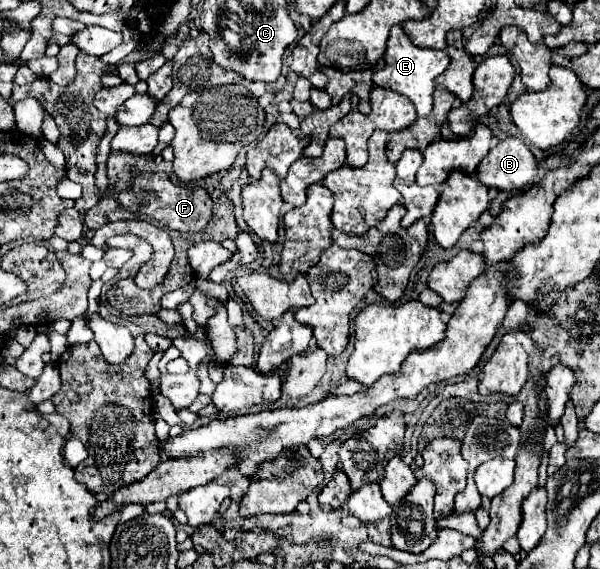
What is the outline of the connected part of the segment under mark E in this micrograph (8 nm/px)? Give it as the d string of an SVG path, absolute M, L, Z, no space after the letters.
M393 26L389 32L387 40L387 50L385 50L385 68L373 72L373 84L381 88L395 90L403 96L407 96L419 116L427 116L433 106L433 86L435 78L447 68L449 56L445 50L427 50L427 48L417 48L409 36L403 32L401 26Z

